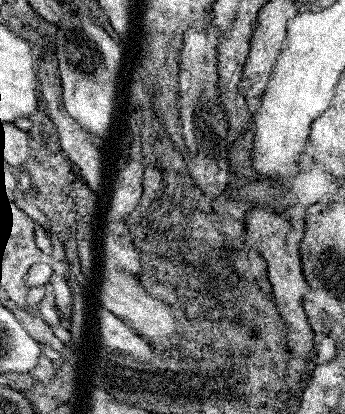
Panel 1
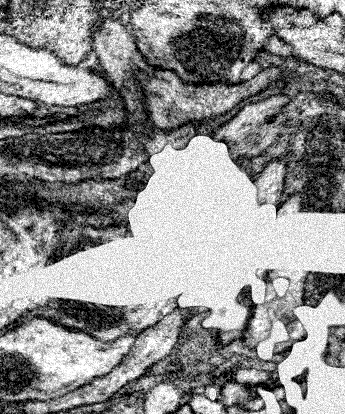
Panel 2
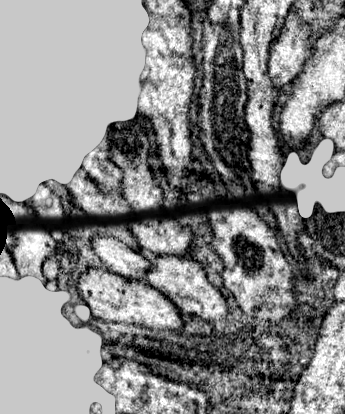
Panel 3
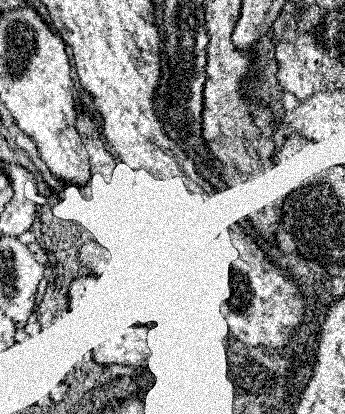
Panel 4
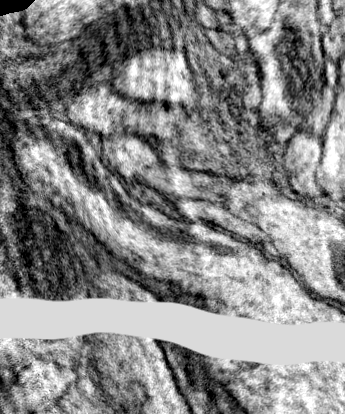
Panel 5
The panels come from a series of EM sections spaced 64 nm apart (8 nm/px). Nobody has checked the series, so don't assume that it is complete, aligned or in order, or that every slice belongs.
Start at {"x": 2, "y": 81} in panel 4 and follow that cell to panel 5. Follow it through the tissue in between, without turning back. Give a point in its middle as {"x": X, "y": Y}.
{"x": 329, "y": 259}

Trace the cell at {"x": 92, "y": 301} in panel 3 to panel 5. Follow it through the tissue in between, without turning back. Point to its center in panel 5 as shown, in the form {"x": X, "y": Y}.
{"x": 169, "y": 74}

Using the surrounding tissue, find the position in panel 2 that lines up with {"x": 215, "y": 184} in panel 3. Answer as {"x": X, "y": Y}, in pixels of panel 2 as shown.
{"x": 135, "y": 172}

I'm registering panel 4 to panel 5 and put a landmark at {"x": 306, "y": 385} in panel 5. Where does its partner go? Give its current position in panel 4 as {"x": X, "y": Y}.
{"x": 103, "y": 5}

